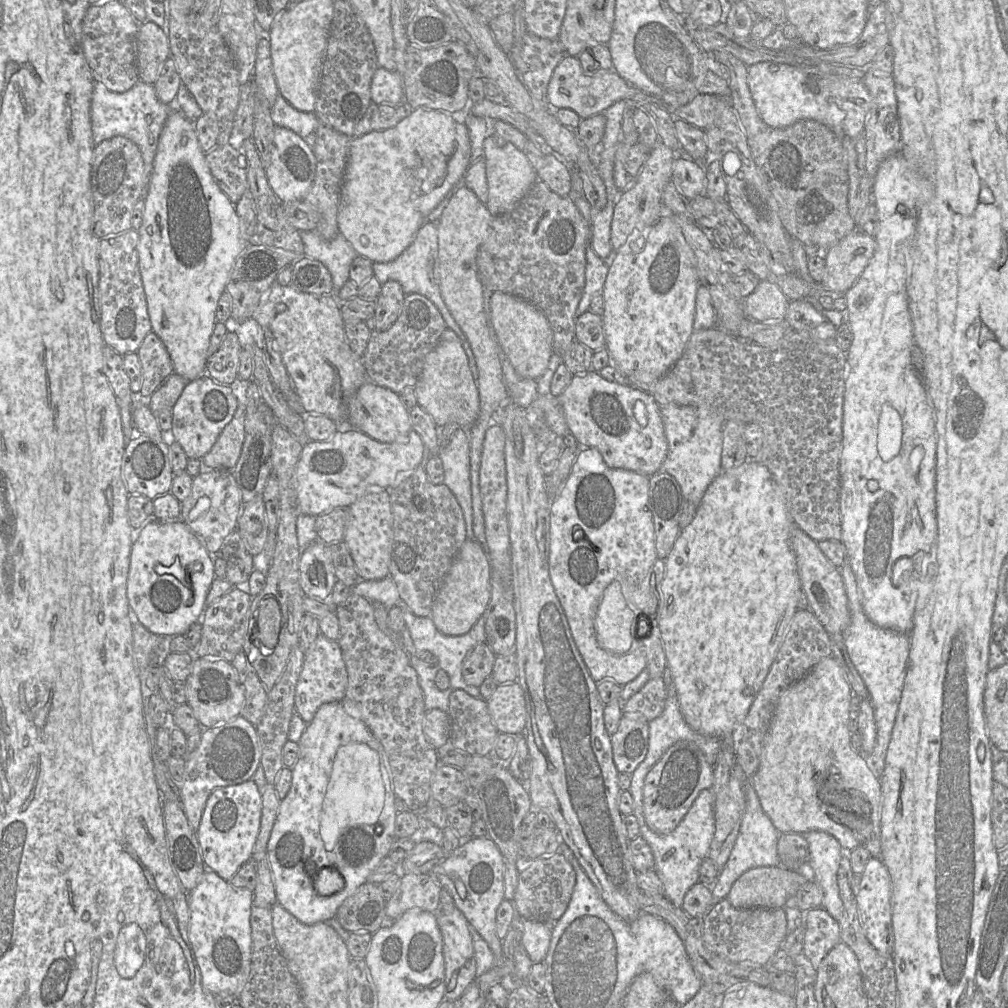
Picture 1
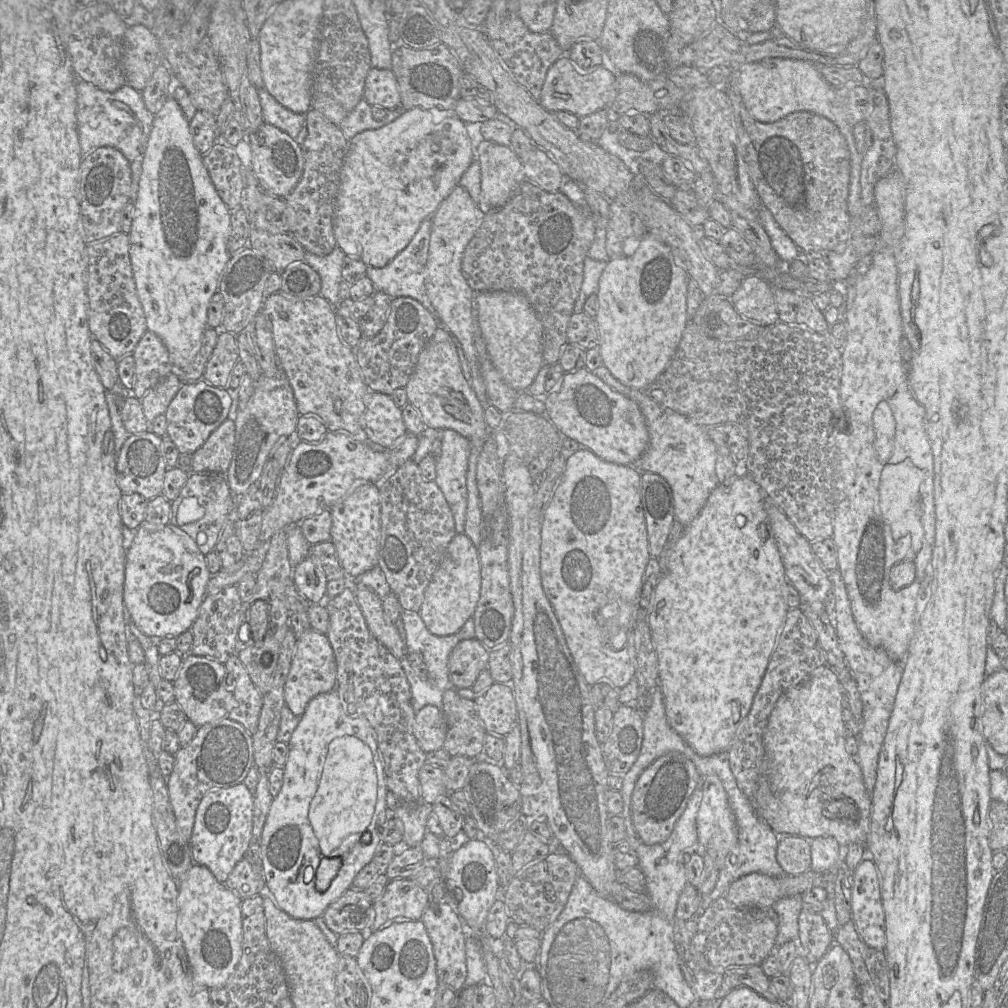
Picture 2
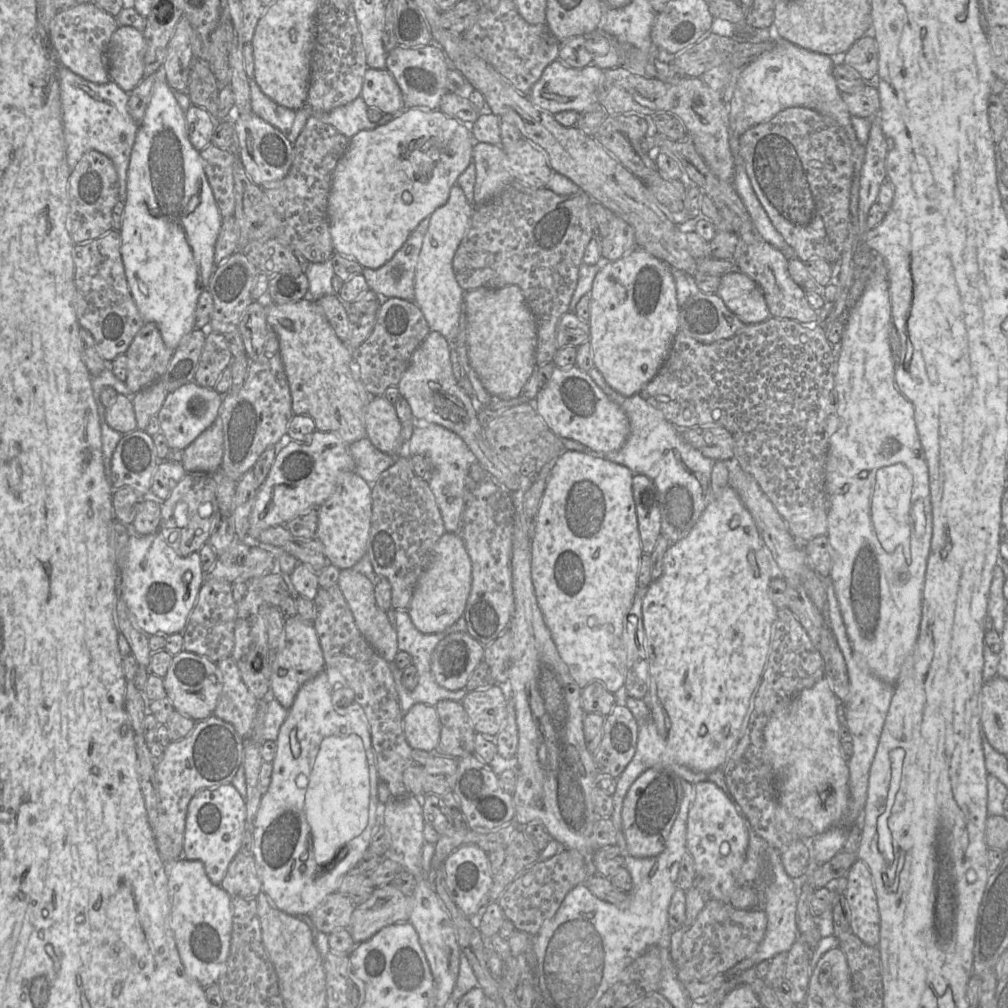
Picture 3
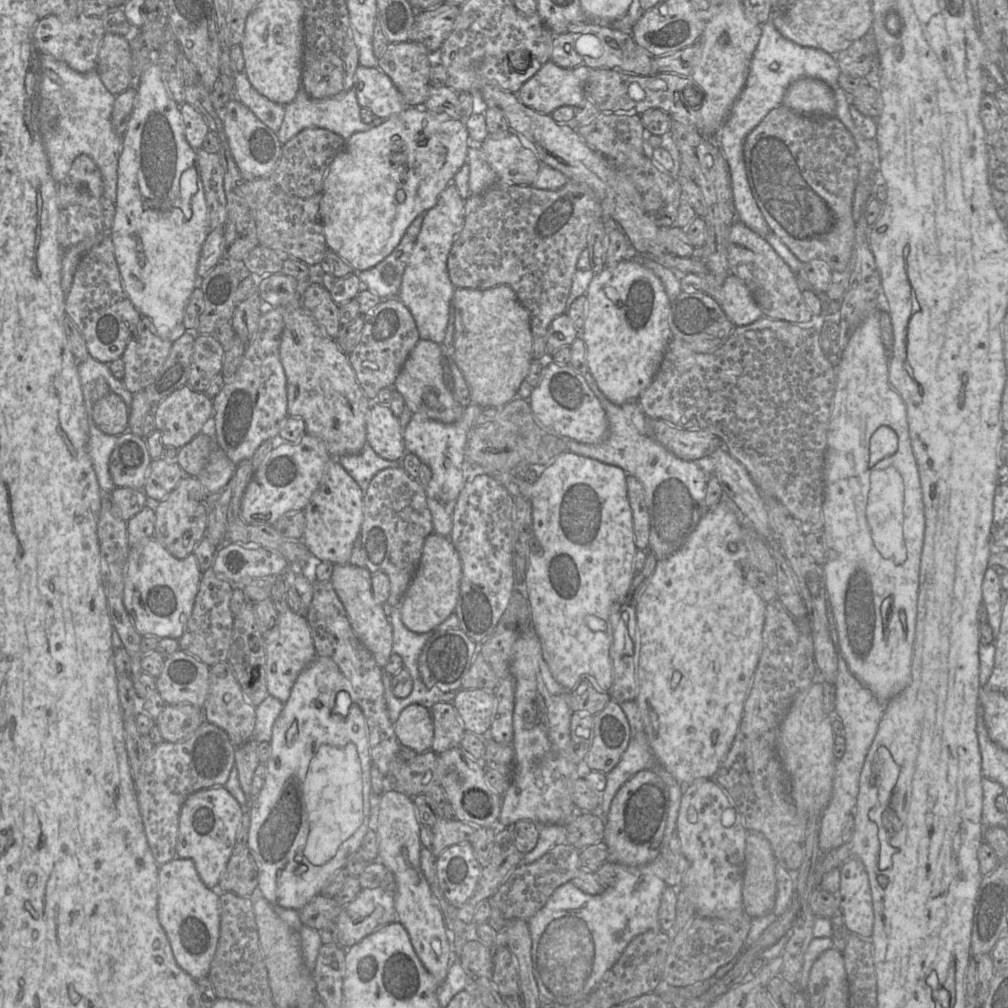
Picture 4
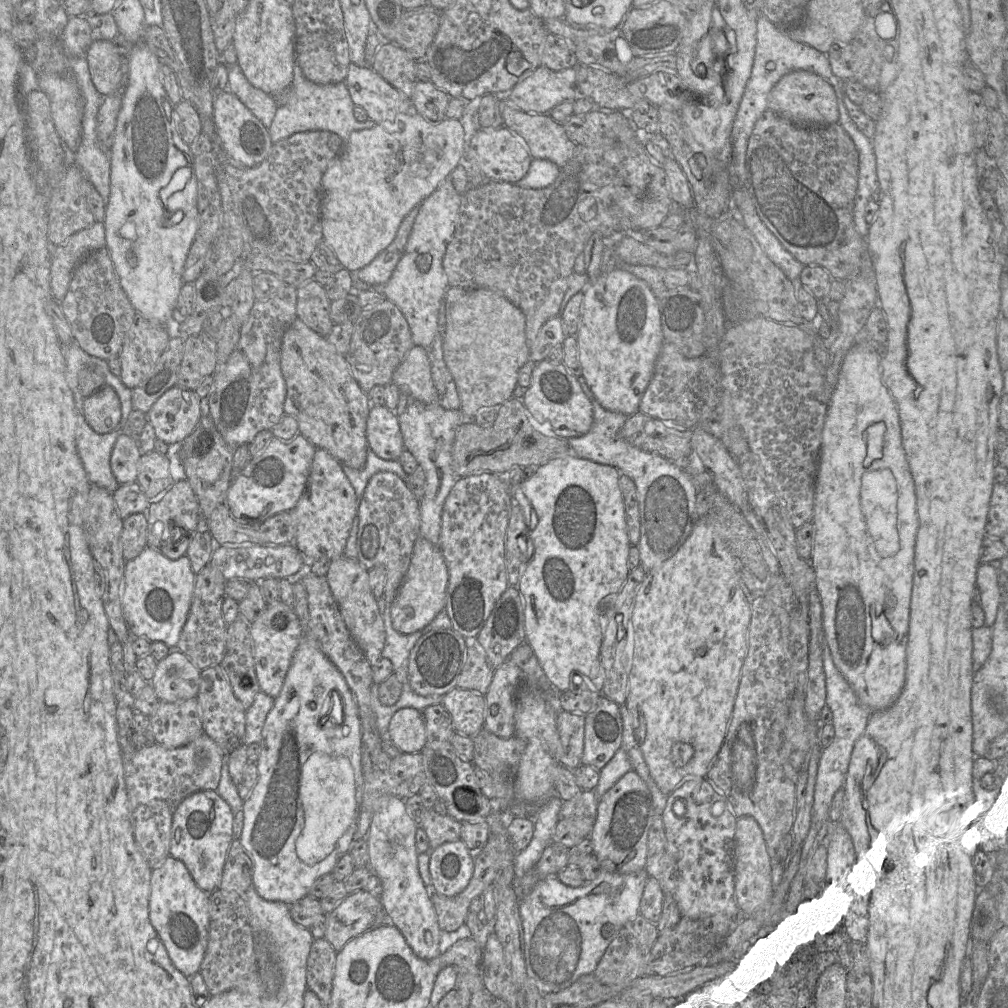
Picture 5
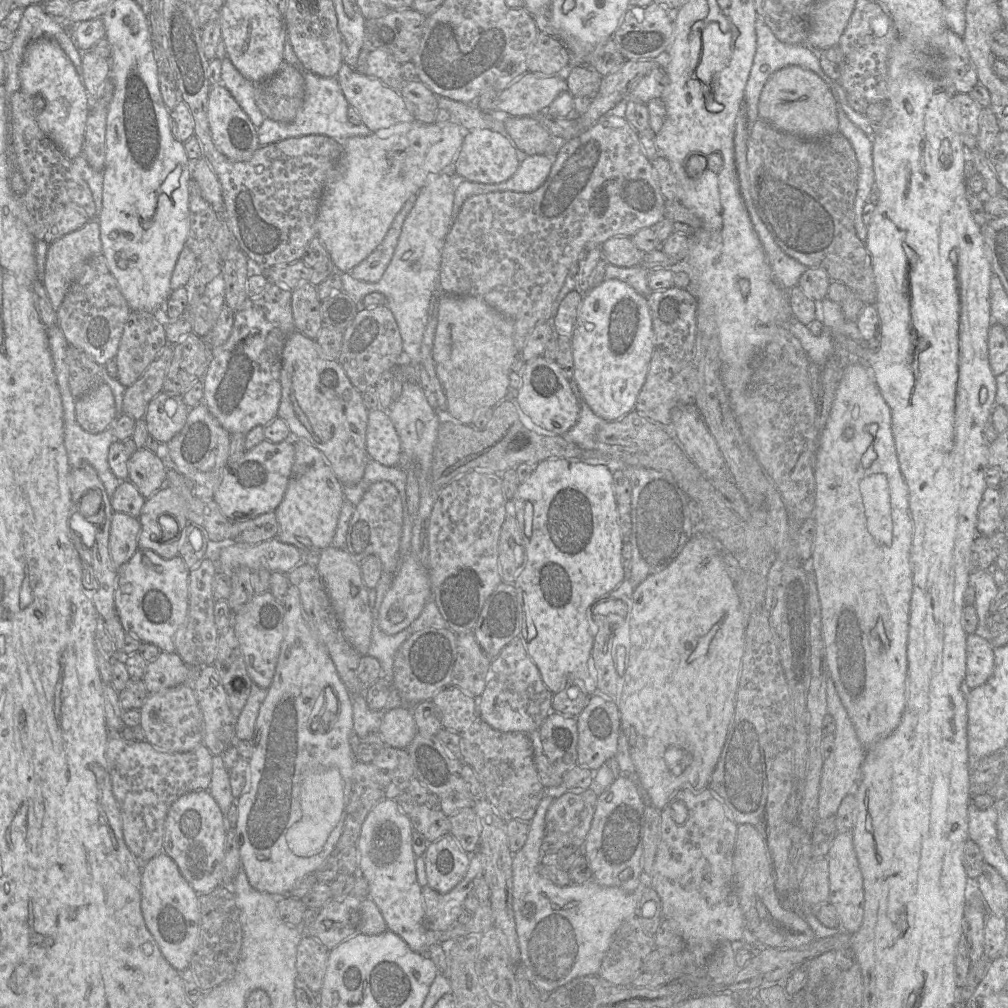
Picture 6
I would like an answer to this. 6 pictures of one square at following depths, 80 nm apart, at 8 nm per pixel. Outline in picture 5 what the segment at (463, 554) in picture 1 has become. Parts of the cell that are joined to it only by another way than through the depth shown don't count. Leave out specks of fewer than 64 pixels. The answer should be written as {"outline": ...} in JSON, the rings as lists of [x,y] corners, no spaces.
{"outline":[[[419,537],[415,542],[405,578],[390,606],[394,630],[401,634],[414,633],[428,625],[439,612],[445,610],[448,580],[448,567],[438,544]]]}

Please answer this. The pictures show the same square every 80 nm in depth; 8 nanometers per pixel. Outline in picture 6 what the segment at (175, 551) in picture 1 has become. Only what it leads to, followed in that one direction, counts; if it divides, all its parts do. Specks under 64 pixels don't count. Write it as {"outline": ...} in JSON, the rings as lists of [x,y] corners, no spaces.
{"outline":[[[138,549],[119,570],[114,594],[117,616],[125,633],[156,645],[162,652],[176,652],[176,633],[189,605],[189,571],[179,555],[164,559],[152,550]]]}

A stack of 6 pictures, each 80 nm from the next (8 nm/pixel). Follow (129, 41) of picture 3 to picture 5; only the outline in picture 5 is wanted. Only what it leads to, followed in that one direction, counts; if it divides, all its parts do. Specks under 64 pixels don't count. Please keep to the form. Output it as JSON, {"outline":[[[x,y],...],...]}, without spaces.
{"outline":[[[113,40],[93,41],[86,52],[92,82],[97,91],[104,97],[120,93],[126,85],[126,56],[120,53],[120,46]]]}

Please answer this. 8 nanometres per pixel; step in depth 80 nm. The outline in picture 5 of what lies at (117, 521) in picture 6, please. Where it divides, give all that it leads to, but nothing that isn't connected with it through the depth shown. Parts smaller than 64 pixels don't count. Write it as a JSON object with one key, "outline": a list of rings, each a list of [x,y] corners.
{"outline":[[[135,513],[123,519],[120,543],[123,557],[129,561],[147,546],[147,518],[145,513]]]}

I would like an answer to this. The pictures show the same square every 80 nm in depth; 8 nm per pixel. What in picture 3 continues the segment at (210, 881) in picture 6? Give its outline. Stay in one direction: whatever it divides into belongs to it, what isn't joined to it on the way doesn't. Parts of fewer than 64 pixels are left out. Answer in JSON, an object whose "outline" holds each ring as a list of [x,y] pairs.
{"outline":[[[232,784],[203,789],[188,804],[183,857],[201,861],[213,884],[221,884],[230,862],[241,849],[246,816],[246,801]]]}

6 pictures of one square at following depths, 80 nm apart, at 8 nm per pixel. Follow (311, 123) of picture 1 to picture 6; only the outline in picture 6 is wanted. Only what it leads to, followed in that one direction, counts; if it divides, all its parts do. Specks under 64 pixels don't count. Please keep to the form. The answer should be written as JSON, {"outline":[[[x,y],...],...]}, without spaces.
{"outline":[[[229,58],[221,60],[221,84],[230,92],[238,105],[258,128],[265,116],[255,100],[255,83],[246,79],[233,65]]]}

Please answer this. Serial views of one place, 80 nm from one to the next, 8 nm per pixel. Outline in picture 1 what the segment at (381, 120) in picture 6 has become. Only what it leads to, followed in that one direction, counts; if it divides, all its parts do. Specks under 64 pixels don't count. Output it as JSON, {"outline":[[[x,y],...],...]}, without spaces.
{"outline":[[[377,68],[372,77],[370,93],[375,104],[386,103],[394,106],[401,104],[404,102],[402,76],[397,70]]]}

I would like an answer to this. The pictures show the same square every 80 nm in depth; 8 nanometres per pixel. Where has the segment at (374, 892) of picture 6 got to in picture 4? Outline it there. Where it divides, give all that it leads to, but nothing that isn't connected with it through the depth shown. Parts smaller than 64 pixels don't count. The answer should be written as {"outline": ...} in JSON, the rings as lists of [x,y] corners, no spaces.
{"outline":[[[395,790],[381,795],[376,830],[379,846],[378,860],[393,874],[396,881],[394,903],[397,921],[407,930],[416,955],[440,985],[446,979],[449,968],[457,960],[457,956],[448,939],[444,916],[434,904],[431,887],[421,869],[421,824],[417,819],[412,798]]]}

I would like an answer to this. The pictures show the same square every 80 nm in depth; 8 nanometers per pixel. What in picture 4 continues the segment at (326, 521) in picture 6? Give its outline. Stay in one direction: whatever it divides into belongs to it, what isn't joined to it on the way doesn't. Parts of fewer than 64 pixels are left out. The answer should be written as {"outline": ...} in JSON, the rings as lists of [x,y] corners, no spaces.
{"outline":[[[331,458],[326,464],[318,488],[302,509],[306,524],[301,539],[315,558],[333,564],[349,563],[363,522],[363,497],[364,492],[338,459]]]}

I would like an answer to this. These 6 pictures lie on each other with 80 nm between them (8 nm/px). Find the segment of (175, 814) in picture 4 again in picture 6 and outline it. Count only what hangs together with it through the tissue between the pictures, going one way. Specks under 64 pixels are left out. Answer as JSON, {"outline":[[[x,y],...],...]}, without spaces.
{"outline":[[[108,732],[106,760],[112,792],[119,807],[123,839],[137,862],[145,864],[163,852],[164,824],[171,804],[185,793],[207,790],[211,780],[213,755],[203,742],[186,752],[168,753],[147,741],[128,742],[119,732]]]}

